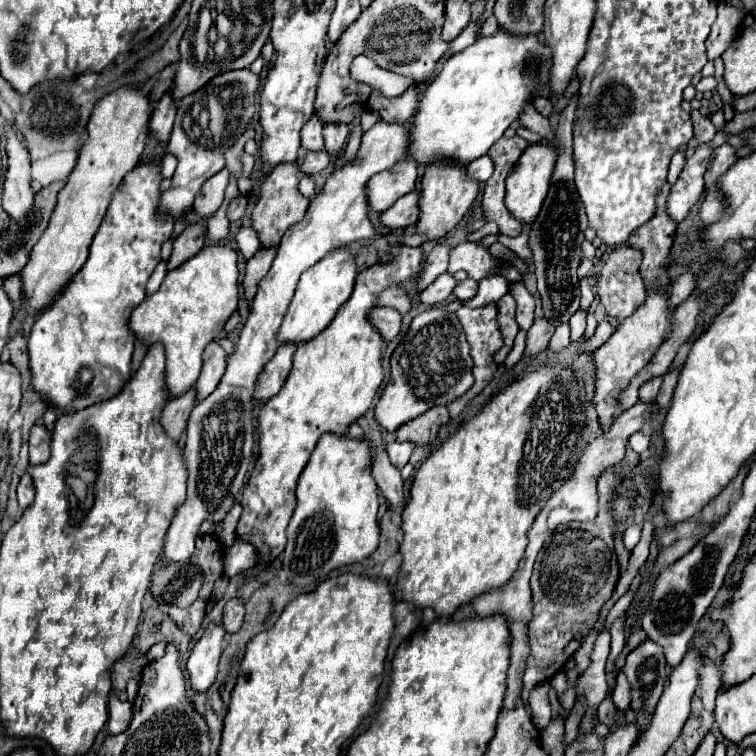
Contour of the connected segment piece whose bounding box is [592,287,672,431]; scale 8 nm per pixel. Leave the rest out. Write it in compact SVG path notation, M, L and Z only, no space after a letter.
M652 287L648 289L648 297L644 305L618 325L616 333L610 337L608 343L604 343L600 349L592 353L592 361L596 367L592 403L602 421L602 431L608 431L610 423L616 419L620 391L628 387L628 381L648 363L648 359L662 345L664 337L670 333L670 317L672 317L672 311L668 311L668 293L662 295L656 287Z

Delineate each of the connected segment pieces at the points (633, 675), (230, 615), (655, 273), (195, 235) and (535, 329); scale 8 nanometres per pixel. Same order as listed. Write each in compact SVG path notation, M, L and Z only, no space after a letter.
M648 639L644 645L640 645L640 649L634 649L626 657L622 673L628 677L632 689L630 707L636 713L634 723L638 727L638 741L652 723L656 705L666 683L666 659L660 645Z
M240 597L236 599L230 599L224 607L224 615L222 615L222 627L228 631L228 633L236 633L240 629L244 621L244 603Z
M666 182L660 189L660 193L656 195L656 215L628 237L628 245L638 247L644 253L640 275L646 287L658 285L660 289L666 289L670 283L668 273L662 271L668 261L668 253L672 249L674 235L676 235L676 223L668 219L668 215L664 213L664 205L670 189L671 185Z
M200 225L186 227L174 241L172 255L168 259L168 271L180 267L192 255L196 255L204 247L204 229Z
M544 317L540 321L534 321L534 325L530 327L528 335L526 335L526 349L524 349L524 357L536 357L540 351L544 351L548 347L548 341L554 333L554 327L548 325L544 321Z

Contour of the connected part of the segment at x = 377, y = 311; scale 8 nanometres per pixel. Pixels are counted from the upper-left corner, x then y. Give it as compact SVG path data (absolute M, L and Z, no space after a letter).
M374 307L370 311L370 323L382 335L384 341L392 341L400 333L400 321L402 321L402 315L396 309Z

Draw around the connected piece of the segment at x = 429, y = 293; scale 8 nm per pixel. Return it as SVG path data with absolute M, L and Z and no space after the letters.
M442 273L428 289L424 289L420 293L420 303L424 303L424 305L442 303L444 299L448 299L448 295L452 293L454 285L456 285L456 279L450 273Z

